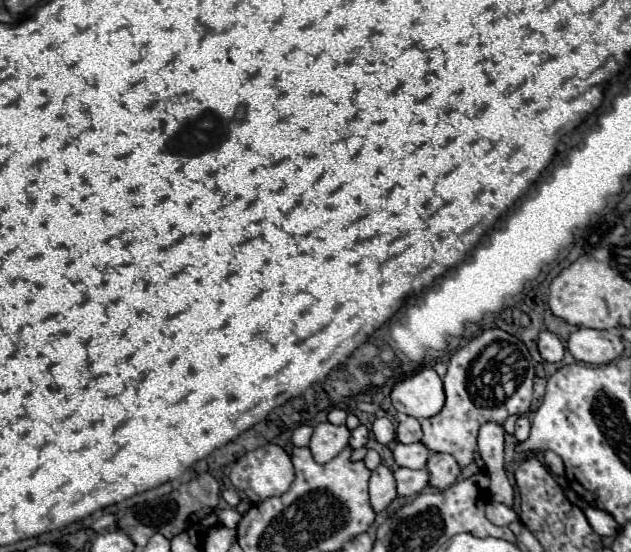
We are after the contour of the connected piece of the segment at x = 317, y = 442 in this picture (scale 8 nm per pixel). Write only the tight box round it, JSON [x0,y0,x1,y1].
[309,423,349,463]

